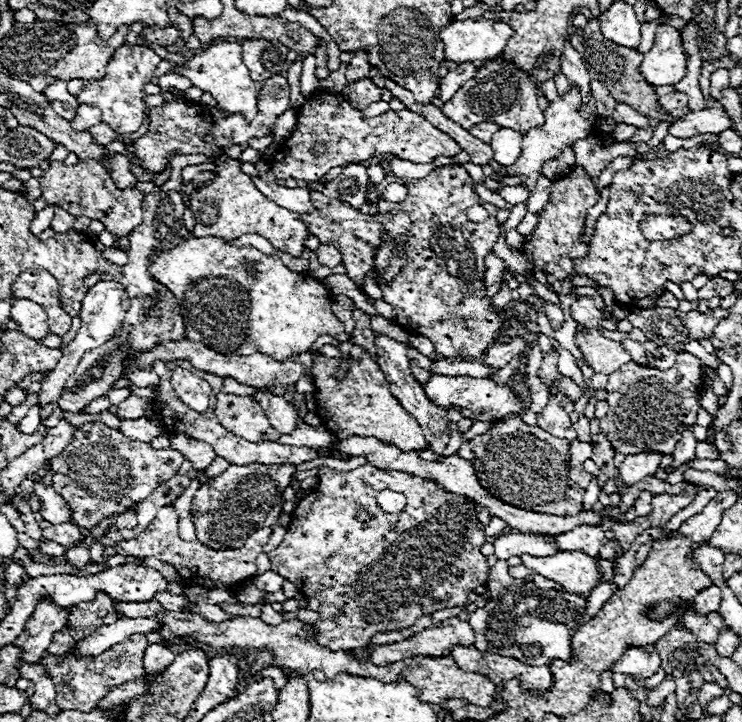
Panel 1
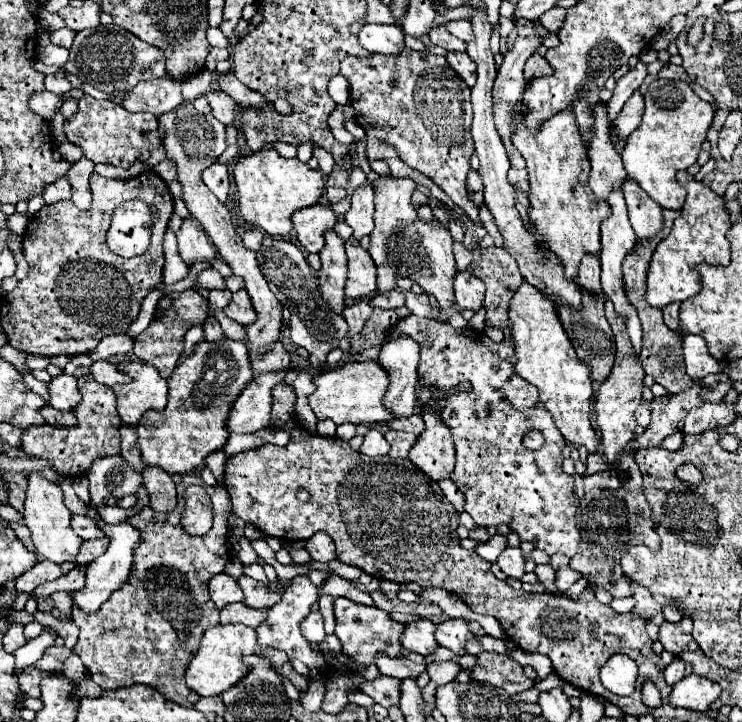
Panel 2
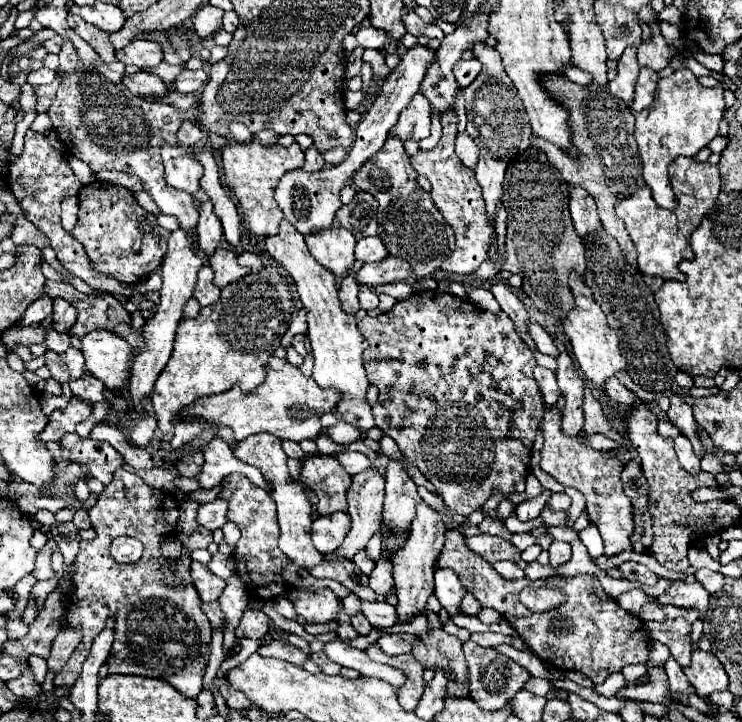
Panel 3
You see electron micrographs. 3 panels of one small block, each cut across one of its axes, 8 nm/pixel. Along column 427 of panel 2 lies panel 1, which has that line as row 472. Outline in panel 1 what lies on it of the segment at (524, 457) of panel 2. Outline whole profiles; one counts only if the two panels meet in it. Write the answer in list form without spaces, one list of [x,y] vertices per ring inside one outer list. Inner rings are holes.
[[[370,464],[354,468],[350,472],[340,472],[328,466],[320,466],[318,468],[318,486],[314,490],[310,490],[296,506],[296,510],[292,512],[292,522],[286,530],[286,536],[282,540],[282,544],[268,552],[268,558],[272,562],[272,572],[278,572],[282,578],[290,580],[296,584],[296,588],[306,596],[306,598],[316,598],[320,602],[320,620],[314,624],[318,630],[318,642],[322,646],[328,646],[330,650],[348,650],[348,648],[358,648],[358,646],[368,646],[368,638],[376,632],[386,632],[386,630],[402,630],[408,628],[416,622],[416,618],[424,616],[424,614],[432,614],[440,608],[456,608],[456,606],[464,606],[468,602],[468,594],[474,592],[476,586],[484,586],[488,582],[488,564],[486,558],[480,554],[480,546],[484,544],[484,530],[480,528],[478,522],[478,512],[474,510],[474,502],[468,500],[466,496],[456,496],[452,492],[446,492],[444,488],[440,488],[434,482],[422,480],[420,476],[412,476],[406,472],[386,472],[386,470],[378,470]],[[384,488],[402,492],[406,496],[406,508],[398,514],[388,514],[384,510],[380,510],[380,506],[376,504],[376,494]]]

